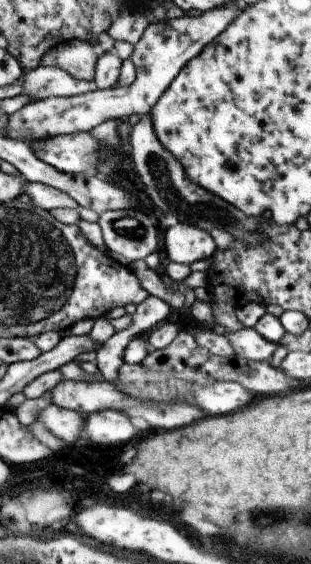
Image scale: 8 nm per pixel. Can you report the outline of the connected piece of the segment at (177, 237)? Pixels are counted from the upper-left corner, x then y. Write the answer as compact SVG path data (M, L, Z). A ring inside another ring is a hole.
M179 222L165 229L165 253L175 263L191 265L216 254L213 238L208 231Z

